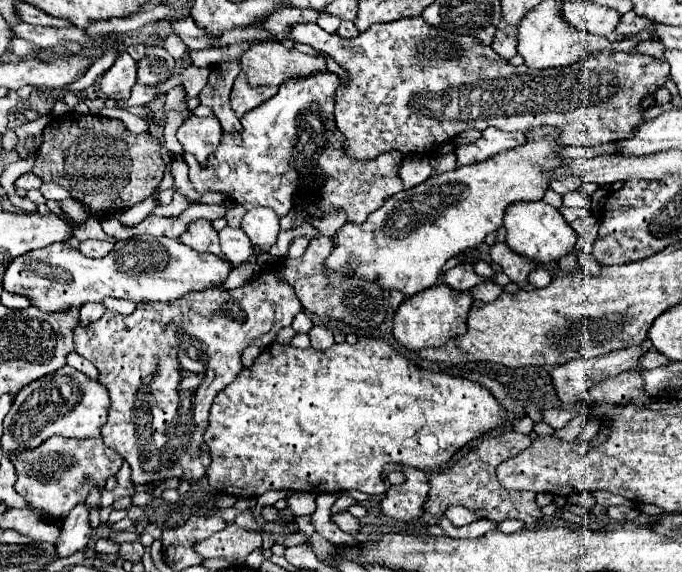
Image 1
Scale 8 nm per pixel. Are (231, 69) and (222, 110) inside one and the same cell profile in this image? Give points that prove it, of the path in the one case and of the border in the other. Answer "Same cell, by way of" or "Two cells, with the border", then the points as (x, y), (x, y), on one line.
Same cell, by way of (225, 101)

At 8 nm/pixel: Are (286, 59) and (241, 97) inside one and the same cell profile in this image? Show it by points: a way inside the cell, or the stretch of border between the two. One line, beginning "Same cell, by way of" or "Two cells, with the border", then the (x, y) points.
Two cells, with the border (241, 71), (244, 71), (245, 75), (248, 77), (249, 85), (255, 87), (279, 87)

